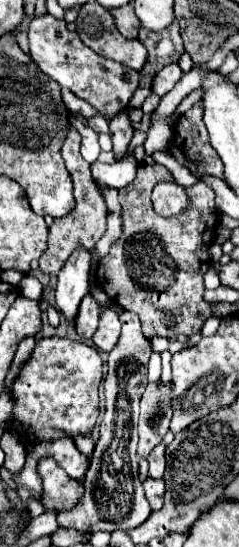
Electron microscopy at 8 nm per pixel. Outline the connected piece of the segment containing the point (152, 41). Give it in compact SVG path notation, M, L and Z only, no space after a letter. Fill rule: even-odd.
M170 25L168 29L156 33L156 31L148 31L148 29L140 29L140 37L142 45L146 45L148 49L148 61L144 65L144 69L140 69L140 89L138 89L138 95L132 97L132 101L128 103L128 109L138 109L142 107L142 95L146 91L146 83L150 83L152 75L156 71L160 71L164 65L170 65L170 63L178 63L180 55L184 53L184 41L182 41L182 35L180 35L180 29L178 25ZM138 101L138 103L134 103Z

